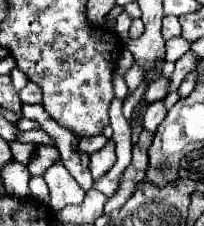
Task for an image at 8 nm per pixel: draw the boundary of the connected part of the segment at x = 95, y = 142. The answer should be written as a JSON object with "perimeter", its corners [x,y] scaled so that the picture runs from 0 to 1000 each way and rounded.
{"perimeter":[[[500,593],[446,606],[407,606],[392,619],[377,655],[412,677],[441,681],[510,650],[525,628],[529,615],[505,606]]]}

